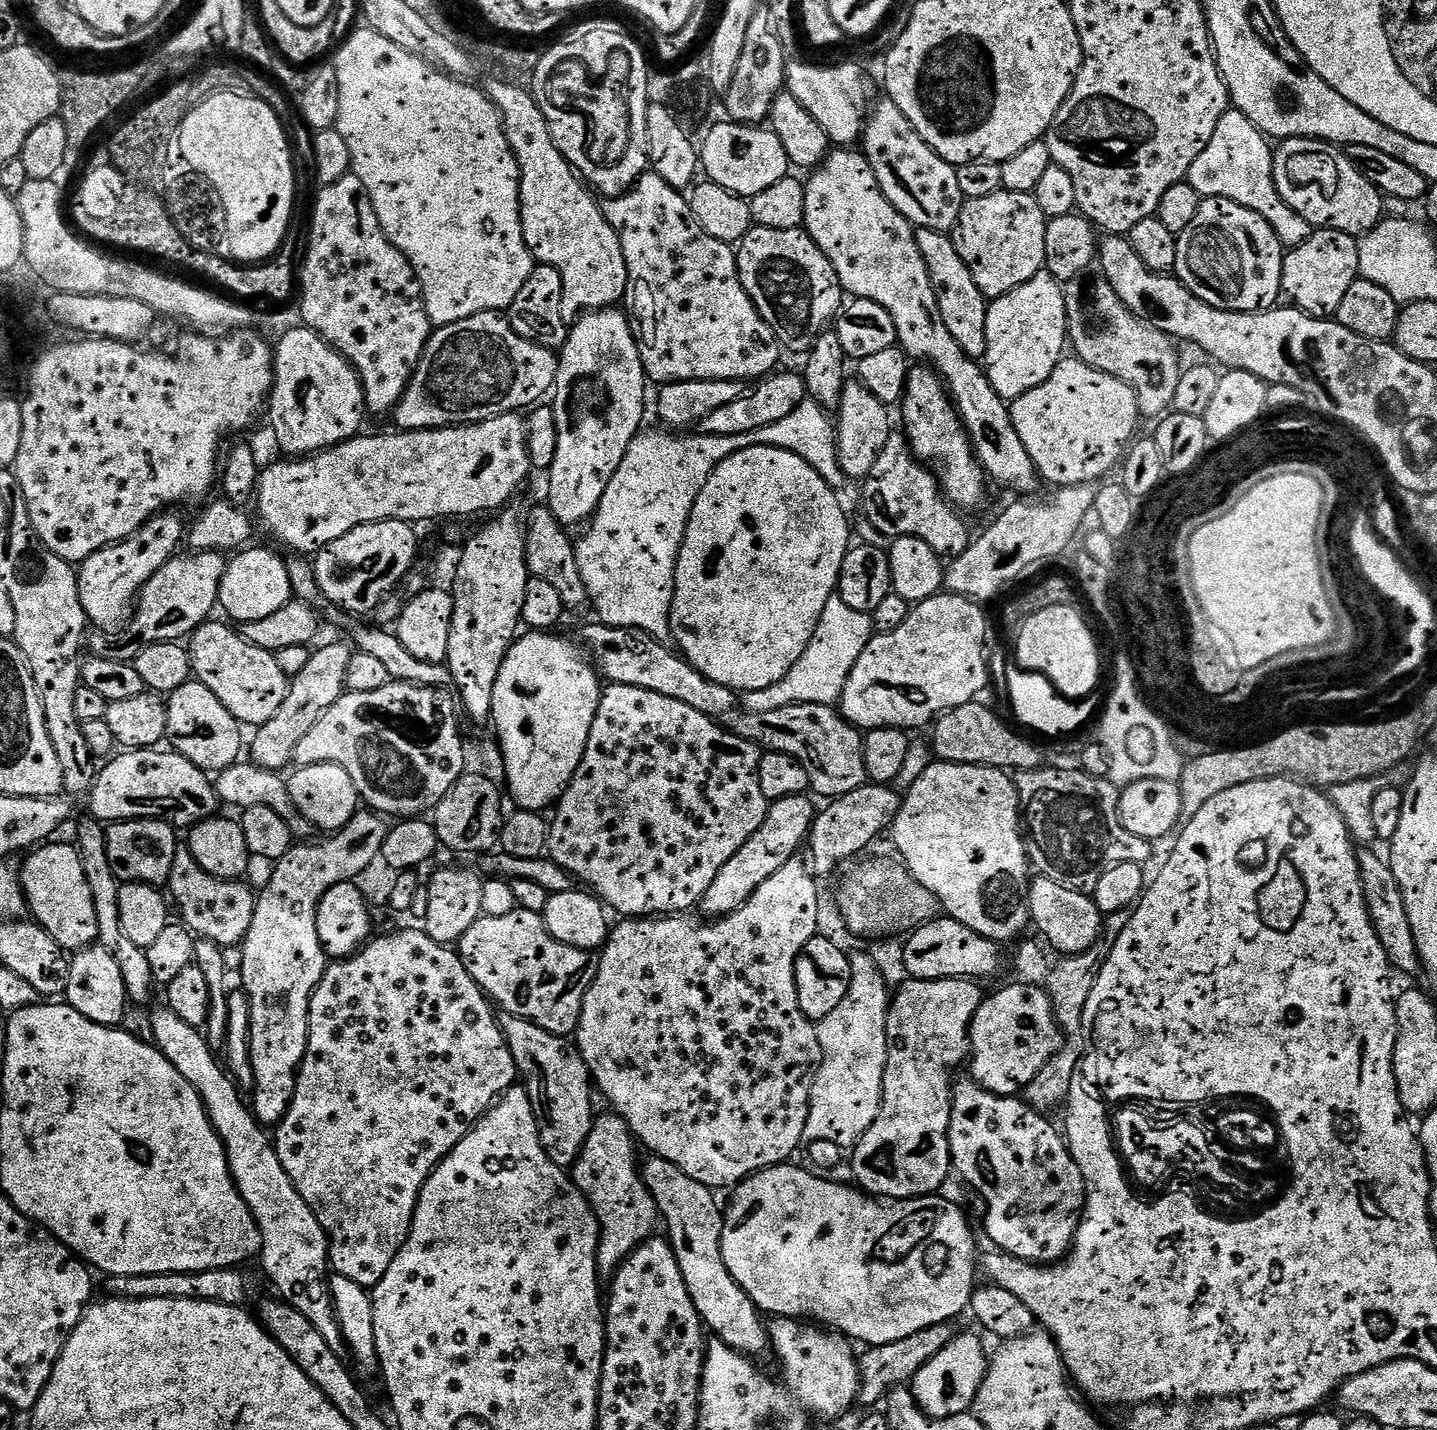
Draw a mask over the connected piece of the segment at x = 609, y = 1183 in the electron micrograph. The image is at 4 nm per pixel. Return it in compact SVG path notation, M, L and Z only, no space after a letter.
M597 1115L592 1122L592 1132L570 1172L577 1190L588 1199L588 1205L600 1223L596 1267L604 1278L611 1277L620 1263L655 1233L652 1231L656 1222L658 1224L655 1201L641 1183L636 1148L637 1141L621 1116Z

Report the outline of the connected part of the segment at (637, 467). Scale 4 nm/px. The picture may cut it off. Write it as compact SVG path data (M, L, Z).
M806 398L798 406L798 410L794 410L794 414L786 414L782 422L750 430L750 434L684 434L681 435L684 436L681 440L676 437L679 435L669 434L667 431L644 430L637 434L622 458L622 466L618 466L614 478L610 478L610 486L606 486L602 502L598 502L598 510L586 528L588 533L581 540L575 541L578 574L582 574L591 607L596 607L596 612L600 615L597 616L599 623L606 624L609 628L637 628L656 640L667 641L670 636L668 627L680 544L684 541L690 510L698 494L702 494L702 486L706 486L710 474L723 460L755 444L790 450L807 457L808 428L815 426L816 415L816 403Z

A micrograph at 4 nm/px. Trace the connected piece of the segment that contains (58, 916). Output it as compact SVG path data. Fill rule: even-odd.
M45 843L27 857L22 867L24 899L27 911L36 915L35 923L48 931L61 950L75 954L97 943L98 914L94 914L94 898L90 895L90 882L86 882L86 870L82 870L79 847L75 843L56 843Z

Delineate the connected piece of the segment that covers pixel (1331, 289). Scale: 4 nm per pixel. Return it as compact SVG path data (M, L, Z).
M1333 228L1313 231L1309 240L1302 242L1302 246L1291 249L1284 257L1280 287L1283 299L1291 307L1298 308L1309 316L1335 317L1346 290L1350 290L1350 286L1360 276L1359 249L1357 237L1345 232Z

